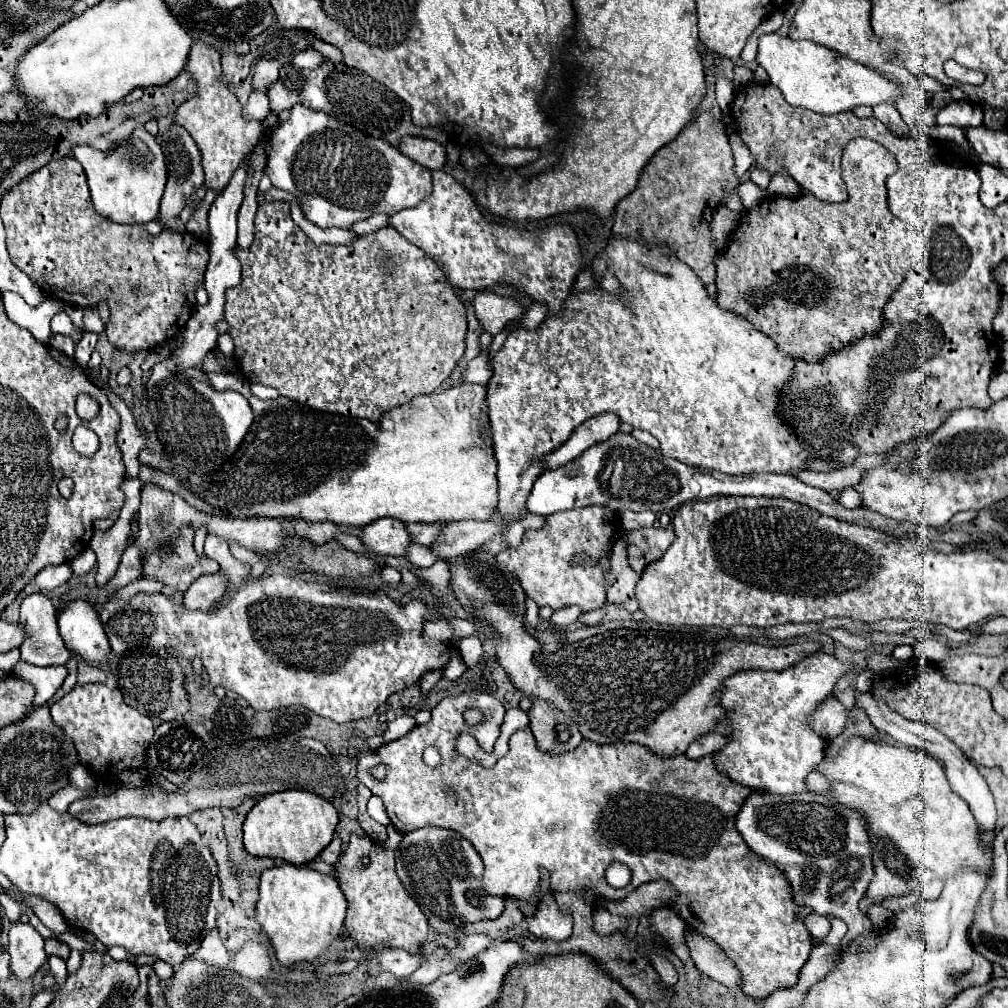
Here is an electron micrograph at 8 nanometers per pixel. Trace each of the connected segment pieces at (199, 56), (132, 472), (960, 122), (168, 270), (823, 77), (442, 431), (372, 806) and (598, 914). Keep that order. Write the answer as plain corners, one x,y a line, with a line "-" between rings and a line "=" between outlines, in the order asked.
195,42
191,46
189,58
187,58
187,72
197,82
197,94
179,106
175,124
189,130
189,134
193,136
193,140
197,142
197,146
201,150
201,156
203,156
201,164
205,170
205,188
221,190
227,186
233,172
239,168
239,164
247,158
247,154
259,142
259,138
263,134
261,122
245,122
239,100
219,80
221,54
213,46
=
103,388
103,392
107,394
107,398
111,400
111,406
117,410
117,414
121,416
121,430
117,434
117,442
121,446
121,452
123,452
123,462
125,462
125,476
127,478
137,478
139,474
139,450
141,448
147,448
151,450
153,442
151,440
145,440
135,424
135,416
131,414
131,410
125,406
125,402
121,400
121,396
117,396
113,390
109,388
=
951,102
949,106
945,106
939,114
937,114
937,122
939,126
957,126
957,128
975,128
979,124
983,124
983,112
979,106
969,104
969,102
=
73,158
51,160
35,174
15,184
1,200
1,218
7,232
7,250
13,264
25,272
45,296
57,298
67,304
97,306
101,300
109,304
109,342
127,352
153,350
157,344
179,334
185,322
191,318
195,290
203,284
203,274
209,262
209,242
195,238
193,234
179,234
175,230
163,230
159,236
151,236
143,226
115,224
101,214
95,214
91,206
91,194
83,166
=
763,34
759,38
757,62
769,74
791,106
801,106
819,114
837,114
853,110
855,106
893,104
899,98
899,88
883,78
879,72
857,64
855,60
809,40
791,40
779,34
=
207,372
207,378
211,382
211,386
215,390
237,390
241,392
253,412
255,412
255,424
251,426
249,434
245,436
245,440
241,442
237,454
231,458
231,462
227,462
219,472
211,474
211,476
201,476
201,478
191,478
191,474
187,476
187,486
201,498
205,498
207,502
211,502
213,506
225,510
231,518
253,518
253,516
265,516
265,518
303,518
307,522
323,522
323,520
331,520
335,524
343,524
343,526
357,526
363,528
365,524
383,518
383,516
391,516
397,518
401,522
425,522
425,524
435,524
435,522
457,522
457,520
491,520
495,518
495,502
499,500
499,486
497,486
497,478
495,478
495,454
491,450
491,442
485,442
481,438
483,432
489,432
489,422
487,422
487,386
479,386
479,384
459,384
455,388
443,390
443,392
435,392
435,394
421,394
419,398
413,398
407,406
399,406
395,410
389,410
387,414
381,416
379,422
371,422
371,420
359,420
359,418
349,418
349,416
337,416
337,414
329,414
329,412
317,412
309,406
303,406
295,400
289,398
277,398
277,400
257,400
255,396
251,396
249,392
249,382
241,376
235,374
223,374
223,372
=
371,796
371,798
369,798
367,812
369,812
369,816
371,816
375,822
379,822
379,824
383,824
383,826
389,826
389,824
391,824
389,818
387,818
387,814
385,814
385,806
383,806
383,802
381,802
377,796
=
605,908
593,910
593,930
601,936
604,932
609,933
609,931
625,932
628,926
629,920
623,916
613,916

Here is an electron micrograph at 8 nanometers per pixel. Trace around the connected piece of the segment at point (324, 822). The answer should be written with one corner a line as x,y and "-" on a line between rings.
285,790
261,798
243,824
243,842
249,854
281,858
289,864
303,866
315,860
321,850
333,840
335,826
339,824
339,814
329,800
305,790

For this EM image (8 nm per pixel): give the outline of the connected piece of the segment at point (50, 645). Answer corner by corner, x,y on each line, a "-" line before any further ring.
31,594
21,604
21,624
25,630
25,640
19,646
21,658
35,666
53,666
53,664
67,664
71,658
71,650
67,650
55,618
55,606
45,594

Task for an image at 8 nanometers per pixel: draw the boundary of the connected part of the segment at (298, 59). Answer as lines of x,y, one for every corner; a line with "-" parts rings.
310,48
295,54
295,56
293,56
292,65
303,69
315,69
325,60
327,60
327,58
325,59
321,53

